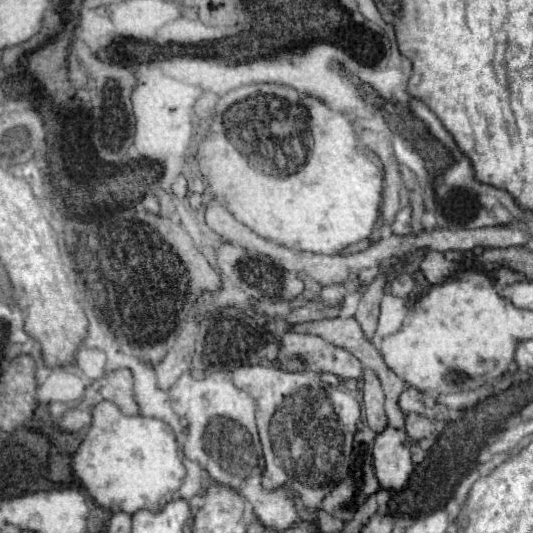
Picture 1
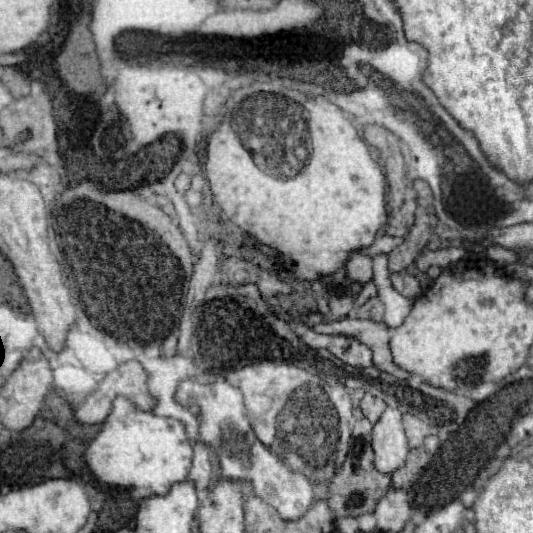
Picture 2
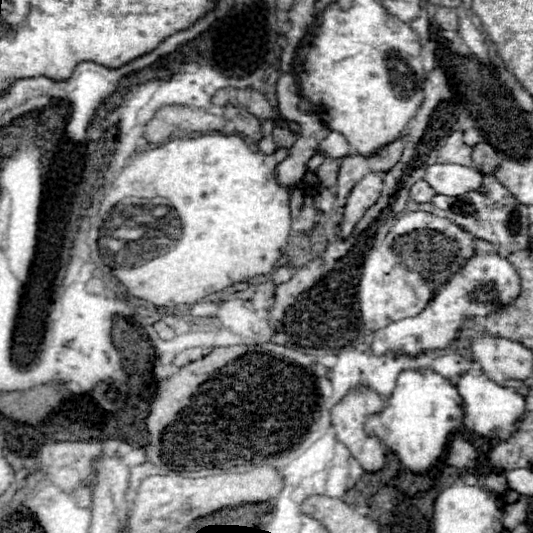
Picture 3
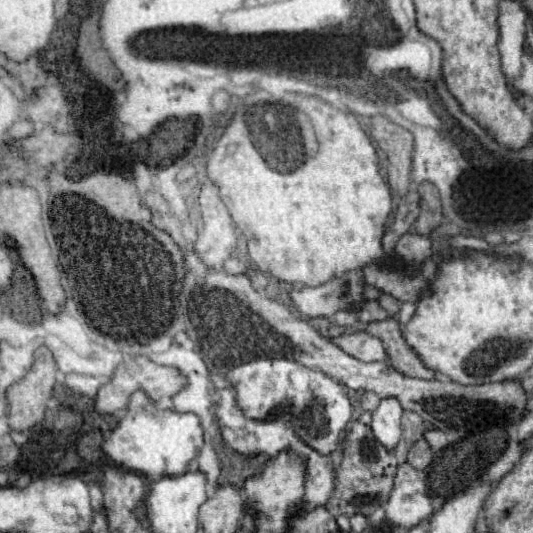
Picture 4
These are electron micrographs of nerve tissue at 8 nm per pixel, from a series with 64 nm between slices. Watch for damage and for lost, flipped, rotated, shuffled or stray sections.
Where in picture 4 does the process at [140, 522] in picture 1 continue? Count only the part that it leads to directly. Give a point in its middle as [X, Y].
[173, 503]

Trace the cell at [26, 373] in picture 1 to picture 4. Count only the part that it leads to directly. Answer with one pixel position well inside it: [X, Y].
[28, 401]

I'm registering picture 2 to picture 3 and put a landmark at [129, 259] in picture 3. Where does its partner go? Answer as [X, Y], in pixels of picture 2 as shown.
[248, 130]

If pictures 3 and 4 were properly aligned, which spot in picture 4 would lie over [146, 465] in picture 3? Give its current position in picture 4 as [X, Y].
[49, 186]

